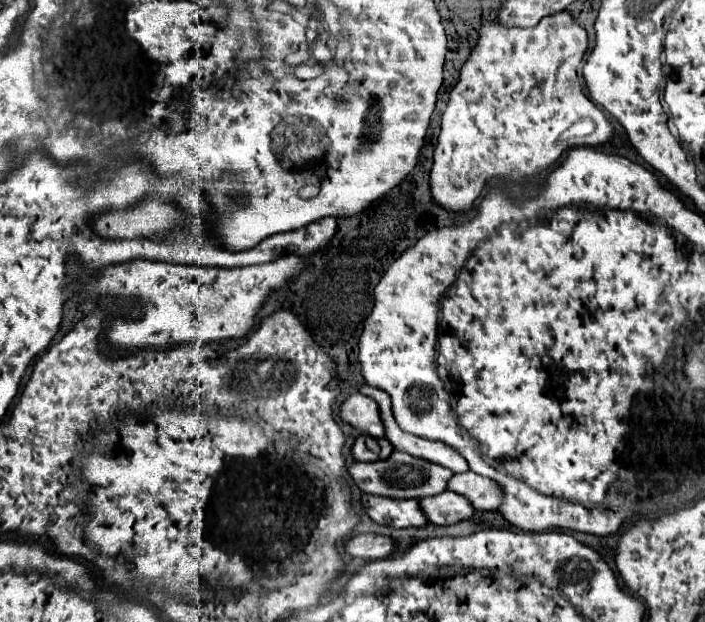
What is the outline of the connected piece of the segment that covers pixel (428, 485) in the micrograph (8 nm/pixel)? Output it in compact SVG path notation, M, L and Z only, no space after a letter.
M395 451L385 461L351 465L349 467L349 477L363 493L393 497L393 499L411 499L411 497L421 499L421 497L443 493L447 489L449 479L453 477L453 473L449 469L441 467L441 465L433 465L431 461L421 461L421 457L409 457L407 453Z

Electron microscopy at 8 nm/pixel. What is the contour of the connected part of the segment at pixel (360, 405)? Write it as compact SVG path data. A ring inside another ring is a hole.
M361 393L351 395L341 407L341 417L343 421L347 421L351 427L355 427L357 431L365 435L371 435L375 439L385 437L385 427L381 425L379 405L367 395L361 395Z

